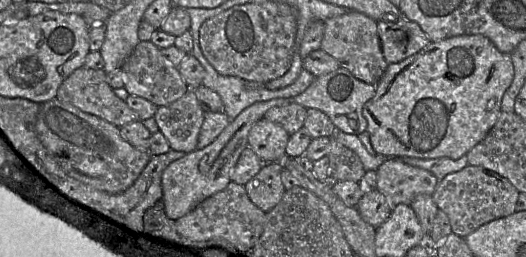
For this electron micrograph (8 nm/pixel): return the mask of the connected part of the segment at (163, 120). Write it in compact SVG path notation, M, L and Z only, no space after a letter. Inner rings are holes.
M189 90L177 101L158 107L154 119L170 149L188 154L197 150L204 114L194 90Z

